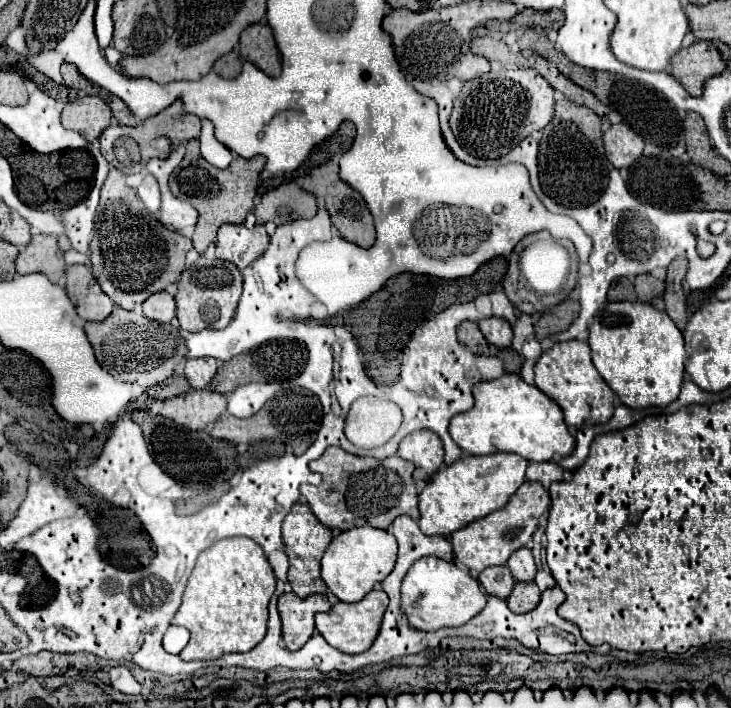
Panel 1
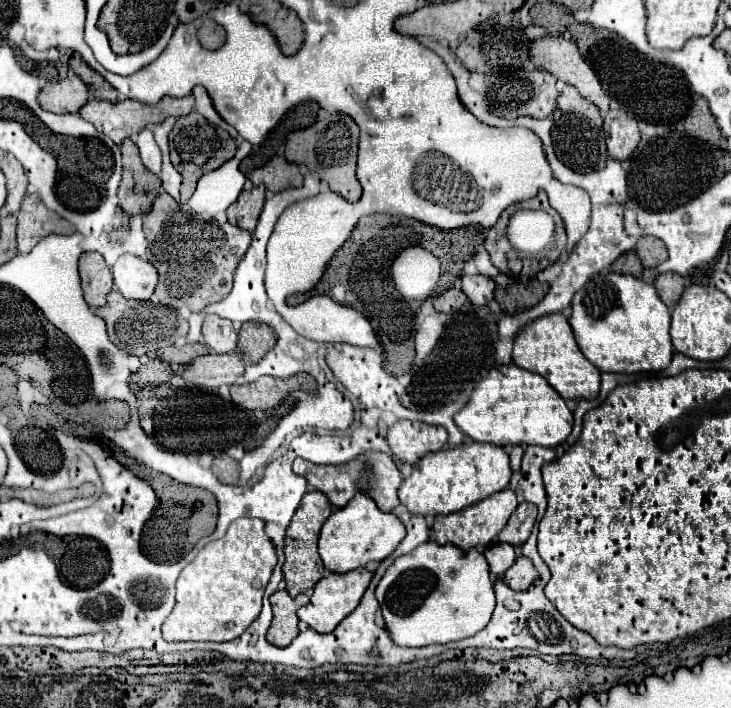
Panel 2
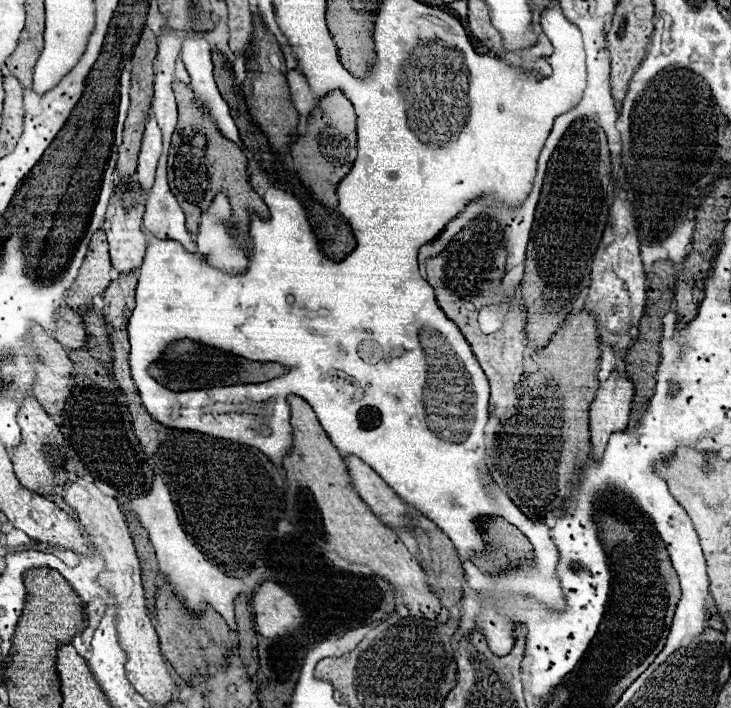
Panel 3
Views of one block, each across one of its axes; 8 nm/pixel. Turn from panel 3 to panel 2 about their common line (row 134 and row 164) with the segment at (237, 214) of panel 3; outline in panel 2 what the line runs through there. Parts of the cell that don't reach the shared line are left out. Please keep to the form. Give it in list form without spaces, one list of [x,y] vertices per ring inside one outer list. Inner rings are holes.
[[[190,112],[188,116],[178,118],[174,130],[170,132],[170,160],[172,160],[174,168],[182,174],[180,206],[186,208],[188,198],[194,194],[196,182],[200,180],[200,176],[204,176],[210,170],[220,168],[226,160],[234,158],[234,154],[236,154],[236,142],[234,142],[234,138],[226,130],[210,124],[198,112]]]

